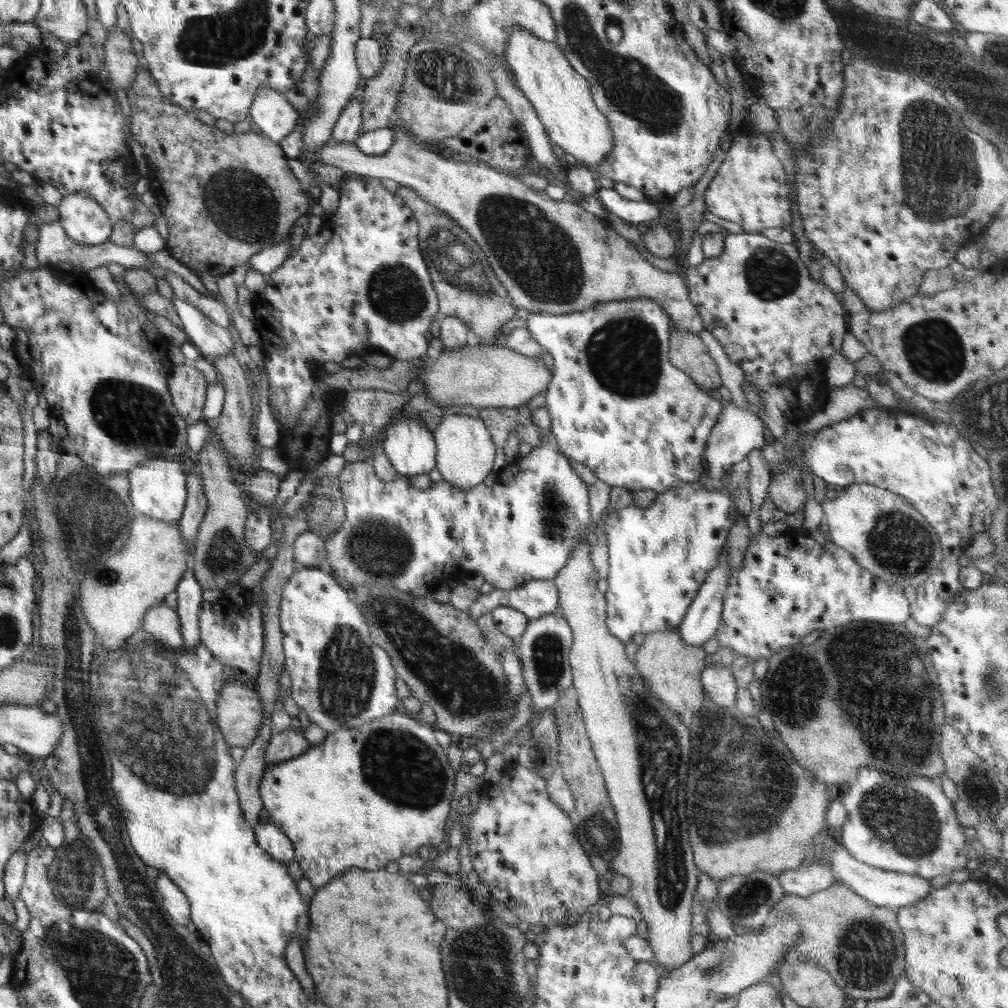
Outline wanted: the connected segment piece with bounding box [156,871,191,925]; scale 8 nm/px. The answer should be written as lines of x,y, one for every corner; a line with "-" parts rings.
162,871
158,873
156,886
165,911
177,923
187,925
191,921
191,903
188,902
188,897

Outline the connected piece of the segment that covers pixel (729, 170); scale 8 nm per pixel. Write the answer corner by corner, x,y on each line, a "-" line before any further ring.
766,133
738,134
726,151
726,157
716,170
716,175
701,195
708,213
730,220
748,233
760,233
766,228
790,228
792,223
787,174
774,155
768,137

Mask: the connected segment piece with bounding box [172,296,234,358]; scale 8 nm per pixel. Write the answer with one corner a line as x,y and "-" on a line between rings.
172,298
172,304
182,321
189,342
200,349
202,356
216,358
233,352
234,342
228,329
214,324
190,302

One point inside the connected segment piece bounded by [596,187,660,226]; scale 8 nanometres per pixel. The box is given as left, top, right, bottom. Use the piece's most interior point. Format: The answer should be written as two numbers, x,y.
635,212

